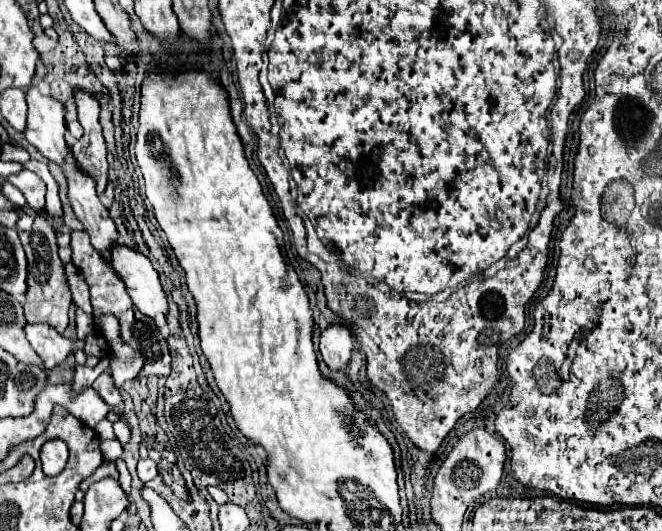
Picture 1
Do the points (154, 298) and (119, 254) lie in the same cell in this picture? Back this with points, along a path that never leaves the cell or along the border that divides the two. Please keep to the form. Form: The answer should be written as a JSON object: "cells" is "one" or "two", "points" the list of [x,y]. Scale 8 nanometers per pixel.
{"cells":"one","points":[[139,276]]}

